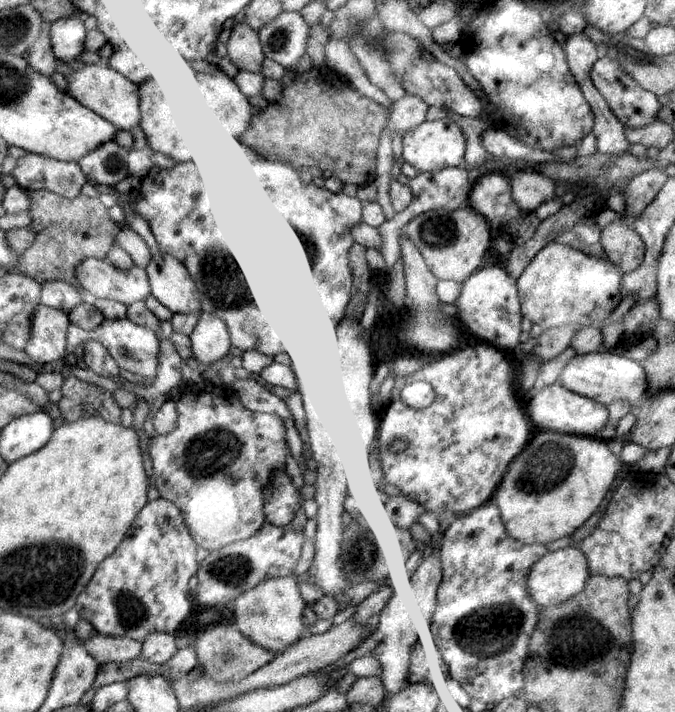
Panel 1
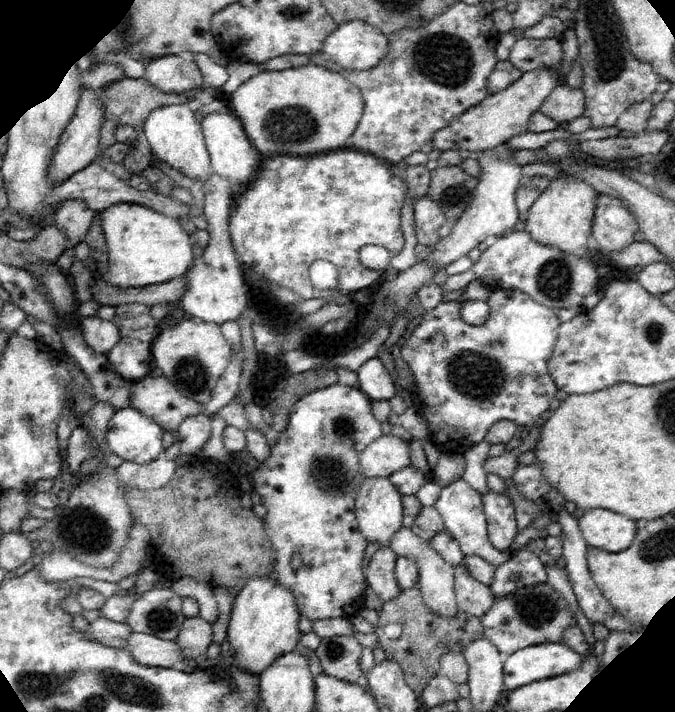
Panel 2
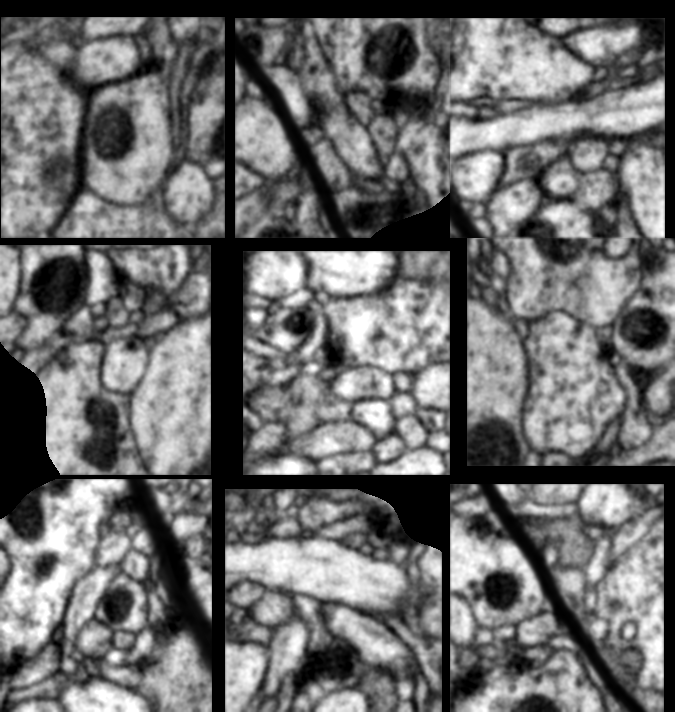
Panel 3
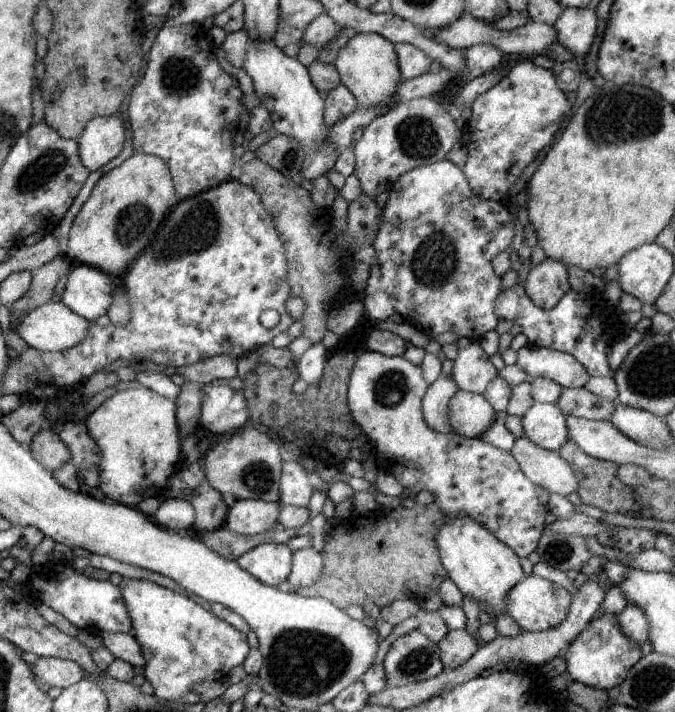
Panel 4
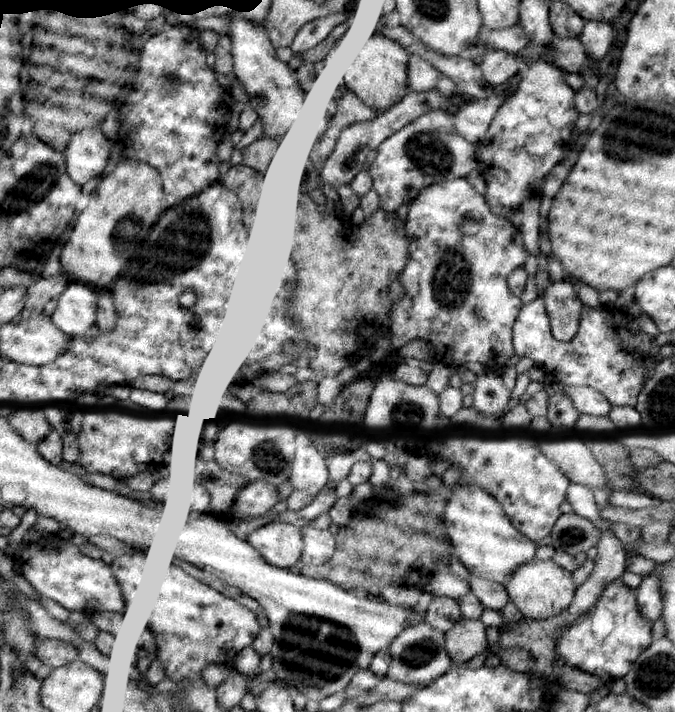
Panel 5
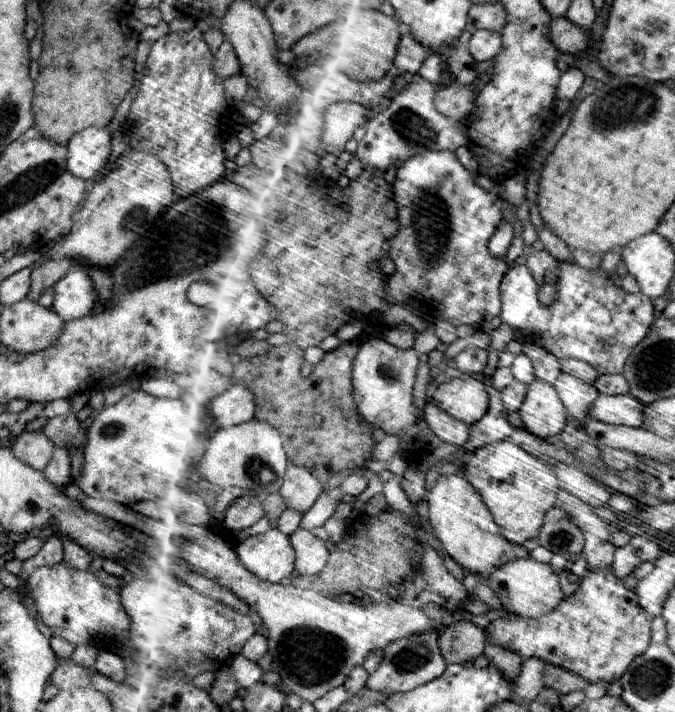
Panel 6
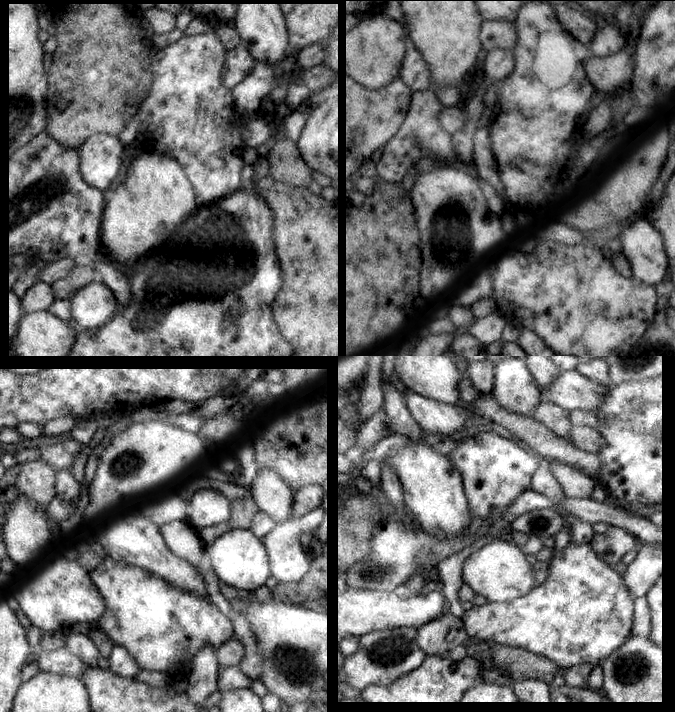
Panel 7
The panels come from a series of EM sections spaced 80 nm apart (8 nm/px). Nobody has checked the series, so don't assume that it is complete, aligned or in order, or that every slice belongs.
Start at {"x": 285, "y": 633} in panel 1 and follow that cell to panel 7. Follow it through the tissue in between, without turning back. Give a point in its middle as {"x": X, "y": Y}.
{"x": 373, "y": 53}

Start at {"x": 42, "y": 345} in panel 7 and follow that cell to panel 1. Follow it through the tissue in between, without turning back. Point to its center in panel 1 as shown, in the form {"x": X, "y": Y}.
{"x": 604, "y": 377}

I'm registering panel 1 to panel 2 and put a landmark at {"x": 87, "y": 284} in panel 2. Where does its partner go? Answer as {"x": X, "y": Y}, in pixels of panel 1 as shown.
{"x": 574, "y": 216}

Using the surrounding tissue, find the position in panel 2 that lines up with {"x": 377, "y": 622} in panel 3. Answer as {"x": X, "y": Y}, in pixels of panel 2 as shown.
{"x": 77, "y": 107}

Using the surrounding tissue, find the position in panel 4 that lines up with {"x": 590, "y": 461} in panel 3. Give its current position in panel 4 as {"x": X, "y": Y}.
{"x": 537, "y": 59}

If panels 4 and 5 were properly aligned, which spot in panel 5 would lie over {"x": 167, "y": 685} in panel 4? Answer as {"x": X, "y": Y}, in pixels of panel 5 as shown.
{"x": 177, "y": 671}

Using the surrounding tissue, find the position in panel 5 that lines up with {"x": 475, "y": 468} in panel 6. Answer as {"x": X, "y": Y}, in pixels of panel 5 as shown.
{"x": 491, "y": 459}

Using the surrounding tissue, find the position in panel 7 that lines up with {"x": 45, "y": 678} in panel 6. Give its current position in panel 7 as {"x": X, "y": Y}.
{"x": 20, "y": 661}

